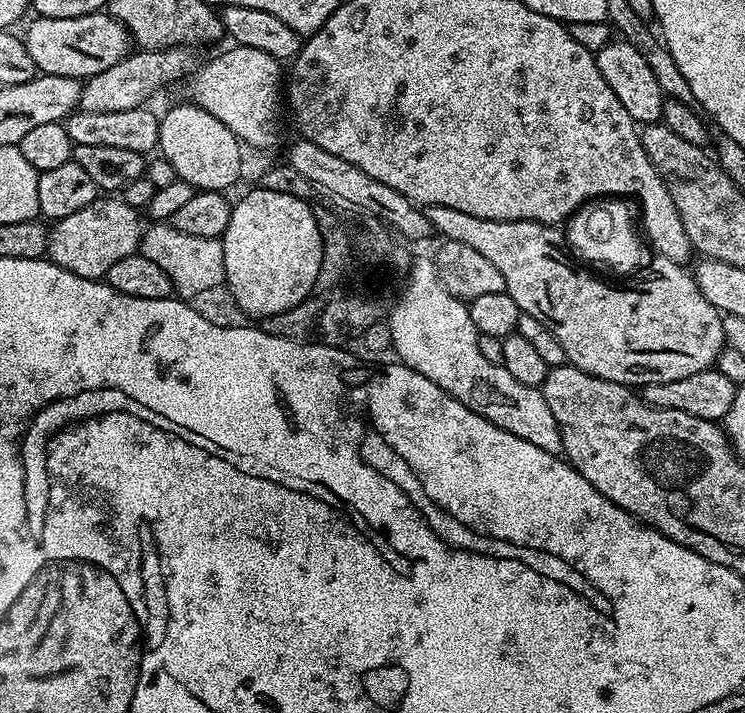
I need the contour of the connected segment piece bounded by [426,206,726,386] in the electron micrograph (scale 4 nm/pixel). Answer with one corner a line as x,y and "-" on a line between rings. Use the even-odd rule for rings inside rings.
427,206
426,213
433,233
441,232
444,240
466,242
466,246
494,262
494,267
502,273
504,291
514,298
523,315
538,318
538,322
558,338
564,359
573,368
629,386
674,382
674,378
686,378
698,374
698,370
713,367
720,351
726,347
722,313
706,302
702,290
698,290
695,275
687,267
670,262
670,258
653,255
647,274
605,278
573,255
567,239
552,241
554,228
551,224
539,224
533,220
474,218
462,214
462,210
450,210
450,206

